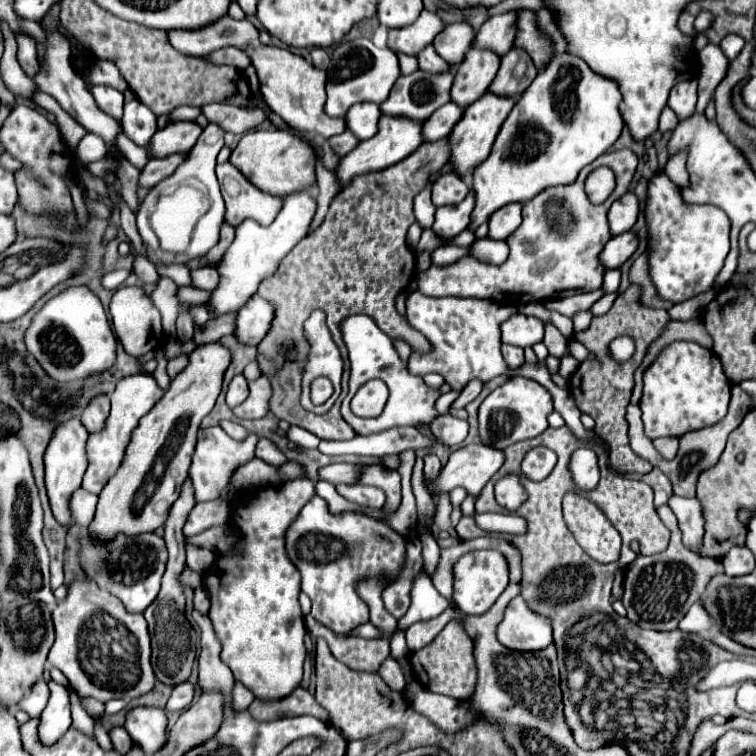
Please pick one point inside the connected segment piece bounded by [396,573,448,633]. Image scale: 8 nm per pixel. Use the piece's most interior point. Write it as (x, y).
(426, 602)

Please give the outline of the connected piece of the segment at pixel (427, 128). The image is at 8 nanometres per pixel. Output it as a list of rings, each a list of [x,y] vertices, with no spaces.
[[[452,101],[448,105],[442,105],[440,109],[436,109],[436,113],[432,113],[432,117],[424,121],[424,139],[438,141],[442,137],[448,137],[454,125],[462,119],[462,115],[464,115],[464,107]]]

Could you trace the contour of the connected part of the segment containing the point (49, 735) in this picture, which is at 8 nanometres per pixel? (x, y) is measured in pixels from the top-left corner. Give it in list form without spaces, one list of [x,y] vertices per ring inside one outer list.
[[[50,681],[50,691],[50,701],[42,711],[38,725],[38,741],[42,745],[54,745],[72,725],[68,689]]]

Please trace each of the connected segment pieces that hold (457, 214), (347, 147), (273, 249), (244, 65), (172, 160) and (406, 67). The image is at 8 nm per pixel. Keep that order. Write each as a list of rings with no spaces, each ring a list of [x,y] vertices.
[[[470,191],[462,203],[452,205],[452,207],[438,207],[432,231],[444,241],[456,237],[458,233],[462,233],[468,227],[472,205],[474,205],[474,197]]]
[[[346,129],[346,133],[340,133],[340,135],[336,135],[336,137],[330,137],[330,147],[332,147],[340,157],[342,157],[342,153],[348,155],[358,143],[360,143],[358,137],[356,137],[352,131],[348,131],[348,129]]]
[[[306,189],[306,191],[300,191],[300,193],[290,193],[284,201],[284,207],[280,209],[280,213],[278,213],[278,217],[274,219],[272,225],[262,227],[256,221],[248,219],[236,229],[236,239],[228,247],[228,251],[222,257],[220,267],[218,267],[218,271],[222,275],[222,281],[220,281],[218,289],[212,291],[212,297],[208,301],[208,303],[214,305],[214,315],[210,315],[204,305],[192,307],[192,315],[194,315],[196,325],[204,325],[208,319],[224,315],[228,311],[238,311],[244,305],[244,301],[248,301],[248,297],[252,297],[256,293],[260,281],[276,271],[280,259],[300,239],[306,237],[310,221],[316,213],[316,199],[314,199],[314,193],[310,193],[310,191],[312,189]]]
[[[228,47],[228,49],[220,49],[220,51],[212,53],[212,55],[208,55],[206,59],[210,59],[210,61],[218,61],[218,63],[234,65],[234,67],[240,69],[240,71],[246,71],[246,69],[252,65],[250,55],[248,55],[246,51],[242,51],[242,49],[232,49],[232,47]]]
[[[174,153],[170,157],[164,159],[156,159],[152,157],[148,161],[148,165],[144,167],[144,171],[140,173],[140,187],[154,187],[158,185],[162,179],[166,179],[168,175],[174,173],[174,169],[188,157],[188,153]]]
[[[398,53],[398,59],[400,59],[400,69],[402,69],[402,75],[414,73],[414,71],[418,69],[418,65],[416,65],[416,57],[410,57],[410,55],[404,55],[404,53]]]

